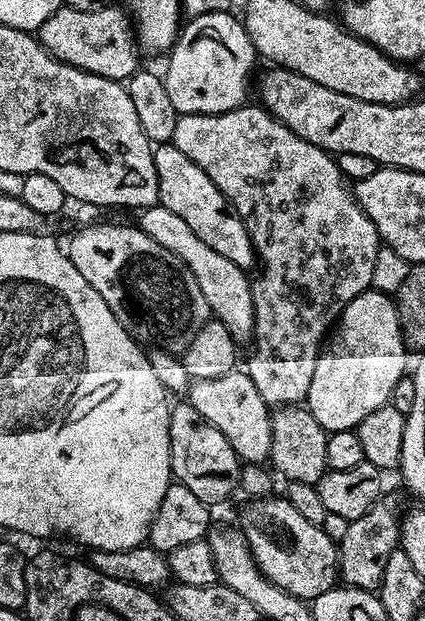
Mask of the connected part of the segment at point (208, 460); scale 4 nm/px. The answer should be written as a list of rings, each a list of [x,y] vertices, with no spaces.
[[[178,401],[170,408],[170,424],[168,425],[168,453],[170,454],[170,474],[177,482],[184,485],[184,489],[196,493],[200,501],[208,505],[222,503],[233,491],[237,492],[240,487],[240,460],[238,454],[228,445],[224,433],[216,429],[204,417],[200,417],[198,410],[188,401]]]

